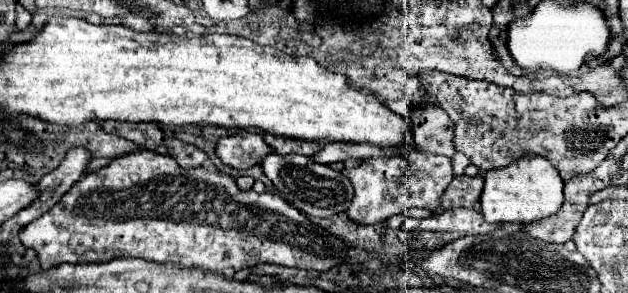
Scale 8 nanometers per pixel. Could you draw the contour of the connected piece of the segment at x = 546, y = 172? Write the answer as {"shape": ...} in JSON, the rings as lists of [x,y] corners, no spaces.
{"shape":[[[525,153],[515,159],[511,165],[487,171],[485,187],[481,193],[481,211],[485,221],[501,223],[501,221],[515,221],[515,223],[531,223],[537,219],[545,219],[553,215],[563,203],[563,181],[557,169],[541,155]]]}

